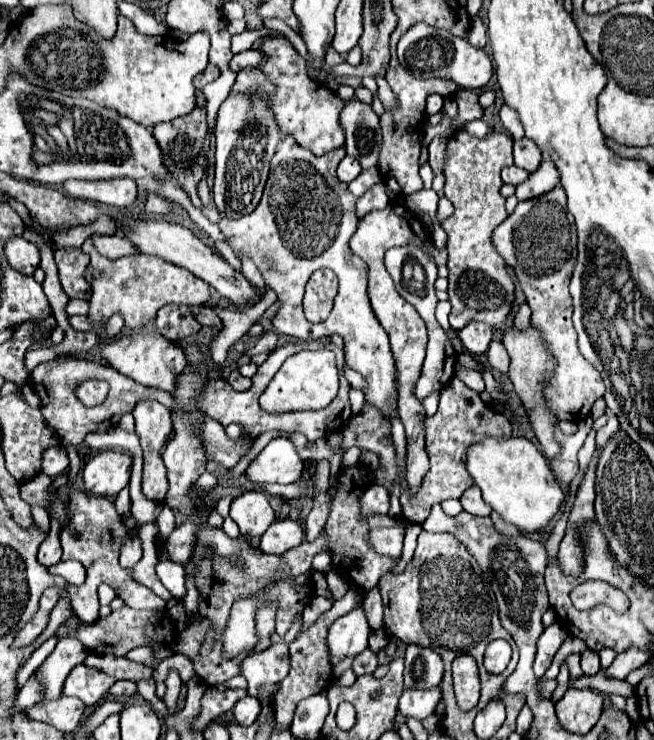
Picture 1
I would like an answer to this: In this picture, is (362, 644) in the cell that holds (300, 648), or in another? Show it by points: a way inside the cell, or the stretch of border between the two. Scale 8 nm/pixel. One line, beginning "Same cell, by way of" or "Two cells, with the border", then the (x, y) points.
Two cells, with the border (333, 667), (327, 641), (328, 632), (332, 624), (340, 616), (344, 616), (350, 610), (353, 610), (361, 600)

